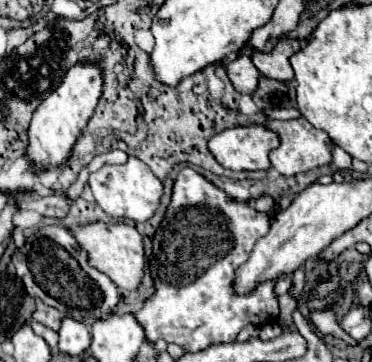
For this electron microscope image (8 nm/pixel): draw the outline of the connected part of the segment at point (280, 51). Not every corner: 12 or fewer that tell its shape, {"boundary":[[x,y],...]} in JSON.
{"boundary":[[296,39],[276,41],[268,53],[252,49],[250,59],[264,77],[290,81],[288,59]]}

